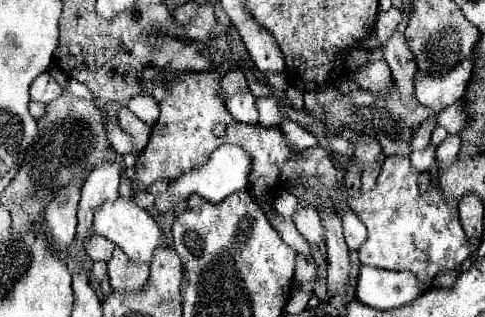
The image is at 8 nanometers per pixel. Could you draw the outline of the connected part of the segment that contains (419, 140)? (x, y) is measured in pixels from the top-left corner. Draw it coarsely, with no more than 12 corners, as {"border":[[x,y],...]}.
{"border":[[427,119],[413,137],[413,151],[431,143],[437,119]]}

